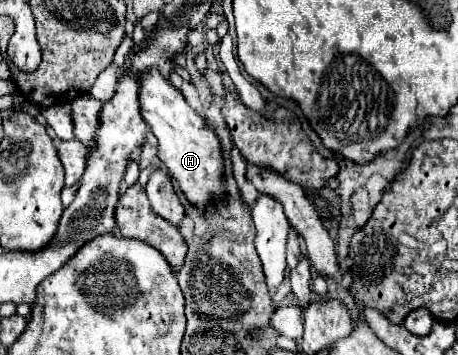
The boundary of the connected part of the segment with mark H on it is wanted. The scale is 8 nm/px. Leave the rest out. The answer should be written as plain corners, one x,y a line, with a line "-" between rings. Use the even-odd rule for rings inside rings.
157,70
141,74
141,116
151,126
151,132
159,140
159,160
167,166
169,174
179,182
183,194
197,208
205,208
215,198
223,198
223,158
217,134
183,98
183,94

